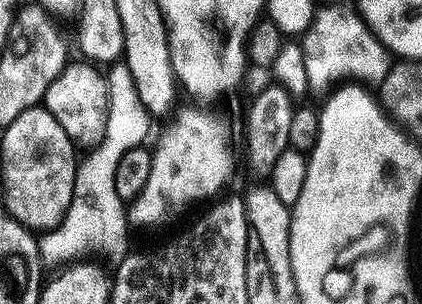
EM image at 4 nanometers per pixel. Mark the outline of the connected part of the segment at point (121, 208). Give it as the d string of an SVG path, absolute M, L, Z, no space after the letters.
M124 63L114 64L108 70L107 80L107 131L103 131L101 142L80 158L75 175L75 191L71 195L71 207L67 207L67 215L63 215L54 229L44 230L37 237L39 255L46 266L64 267L86 255L93 255L89 254L93 252L102 253L110 257L110 262L116 263L124 259L131 249L127 205L115 191L115 167L119 167L119 159L123 159L127 151L146 144L145 136L149 133L151 118L143 107L143 99L139 99L135 79Z

